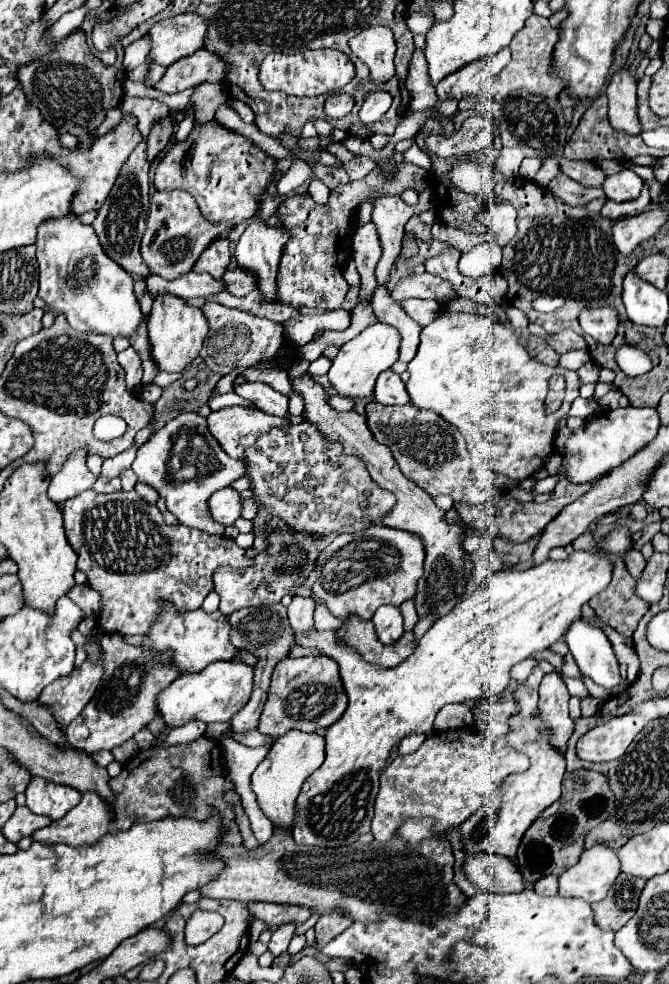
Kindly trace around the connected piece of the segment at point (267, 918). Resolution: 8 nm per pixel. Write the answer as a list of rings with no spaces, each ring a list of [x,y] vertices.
[[[252,902],[252,904],[248,904],[248,910],[252,912],[252,916],[256,916],[262,922],[268,922],[274,928],[290,924],[290,922],[300,926],[312,914],[312,912],[308,912],[308,908],[288,906],[288,904],[268,904],[268,902]]]

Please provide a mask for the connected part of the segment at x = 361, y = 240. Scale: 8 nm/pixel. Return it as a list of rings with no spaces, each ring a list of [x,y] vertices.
[[[372,222],[360,226],[354,232],[352,238],[352,250],[354,250],[354,262],[358,268],[358,274],[362,278],[362,290],[360,298],[370,298],[370,294],[376,288],[376,278],[374,278],[374,268],[382,256],[380,240],[376,234],[376,226]]]

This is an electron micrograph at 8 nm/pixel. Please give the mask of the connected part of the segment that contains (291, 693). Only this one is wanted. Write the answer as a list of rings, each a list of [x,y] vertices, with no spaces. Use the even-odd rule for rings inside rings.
[[[326,654],[300,656],[300,658],[288,656],[280,660],[280,664],[276,664],[274,668],[268,700],[264,704],[258,730],[272,738],[280,738],[292,728],[298,728],[302,732],[318,732],[340,720],[346,708],[348,708],[348,694],[344,692],[336,660],[328,658]]]

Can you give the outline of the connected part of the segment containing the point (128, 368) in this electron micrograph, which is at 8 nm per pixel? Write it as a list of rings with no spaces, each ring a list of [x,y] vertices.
[[[130,346],[128,350],[124,350],[124,352],[118,354],[118,362],[120,362],[120,366],[122,366],[124,372],[126,372],[128,388],[136,394],[138,388],[140,388],[140,380],[142,380],[142,364],[140,364],[138,354],[136,354],[134,348]]]

